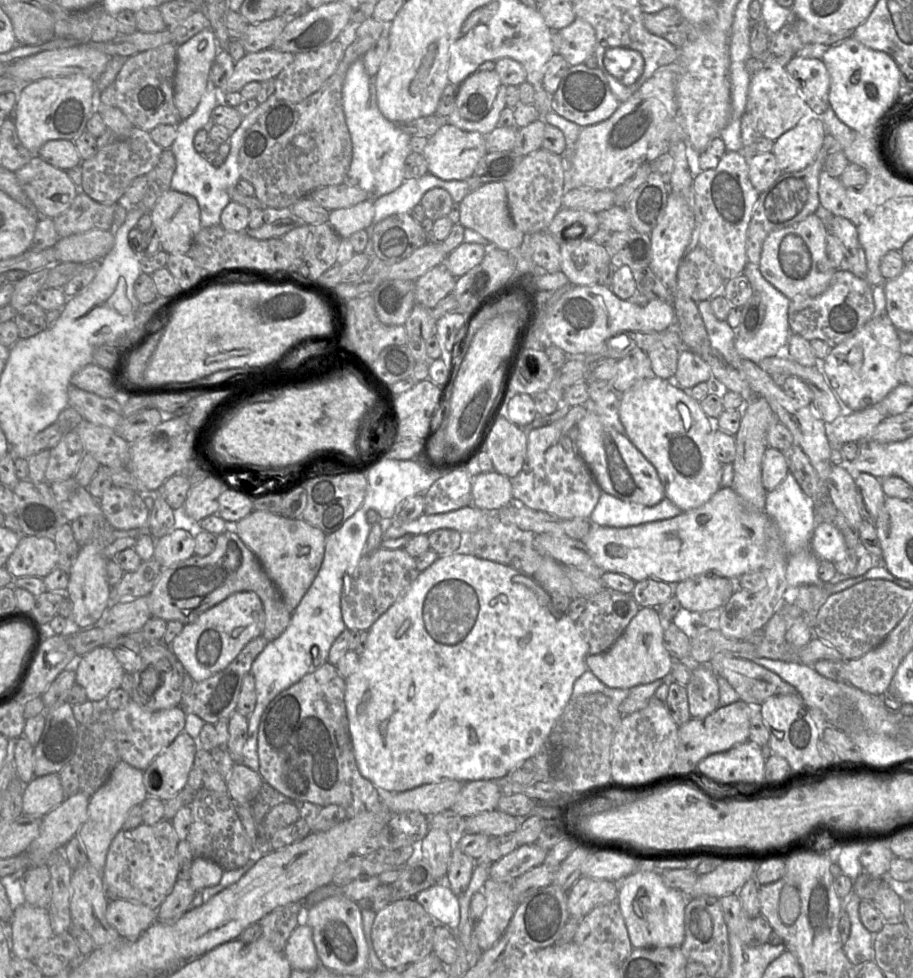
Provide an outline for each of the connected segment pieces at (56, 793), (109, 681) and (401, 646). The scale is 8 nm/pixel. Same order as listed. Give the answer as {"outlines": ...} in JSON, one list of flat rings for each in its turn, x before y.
{"outlines":[[[59,773,36,776,24,786,22,810,30,816,45,816,65,798]],[[108,645,78,657,74,664,76,683,83,686,88,700,104,704,109,693,121,687,125,670]],[[457,551,449,556,440,556,430,567,422,571,403,595,385,612,368,630,368,641,365,650,359,656,359,664,353,674,346,678,345,704,349,722,349,730,354,750,354,756,360,773,370,780,378,790,390,792,405,791,416,786,438,782,443,779,456,779,462,782,480,779,500,779,523,764,531,757,535,757,549,747,549,738,554,726,563,714,571,700,576,680,588,670,586,657,589,655,589,645,578,631,575,621,571,620,566,613,558,612,552,605,551,595,530,575,516,568,482,559,474,555]]]}

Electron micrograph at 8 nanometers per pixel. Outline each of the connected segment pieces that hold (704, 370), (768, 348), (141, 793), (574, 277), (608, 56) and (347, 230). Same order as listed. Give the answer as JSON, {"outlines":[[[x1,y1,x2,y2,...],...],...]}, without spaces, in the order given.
{"outlines":[[[682,348,677,361,675,378,681,389,690,389,712,377,710,366,696,353]],[[748,262,743,271,743,275,748,278,754,292,760,294,765,306,765,317,755,337,752,339,741,339,736,337,734,346,740,357,758,364,767,357,773,357,784,352,792,333,788,322,788,310,791,300,763,277,758,265]],[[122,760,115,766,108,780,90,797,88,819,77,835,85,845,89,863,97,870,104,871,110,845,123,829,130,810,141,805,147,797,144,771]],[[591,239,560,243,560,271,573,286,598,284,602,269,611,263,605,246]],[[623,47,607,49,603,62,608,73,624,86,633,84,644,68,644,59,641,53]],[[366,200,348,208,330,211,327,223,341,239,349,239,355,232,366,229,373,217,373,201]]]}

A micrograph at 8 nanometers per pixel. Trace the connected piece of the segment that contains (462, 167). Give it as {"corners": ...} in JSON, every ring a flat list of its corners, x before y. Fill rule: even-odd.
{"corners":[[444,122,437,132,428,138,423,155,427,161,429,173,443,180,466,180,473,175,487,152,483,134,464,131]]}

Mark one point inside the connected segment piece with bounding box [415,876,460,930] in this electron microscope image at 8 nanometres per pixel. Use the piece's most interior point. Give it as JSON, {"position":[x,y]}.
{"position":[439,901]}

